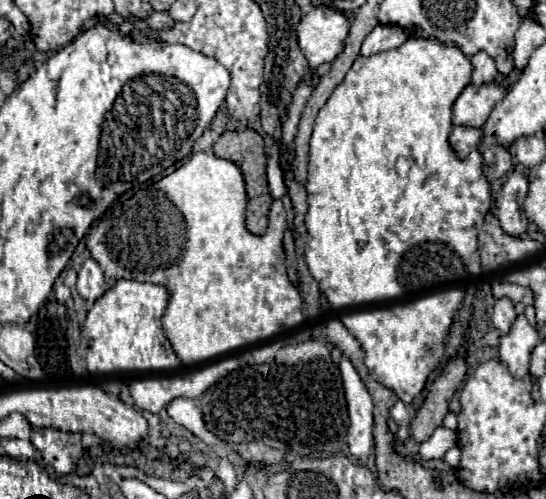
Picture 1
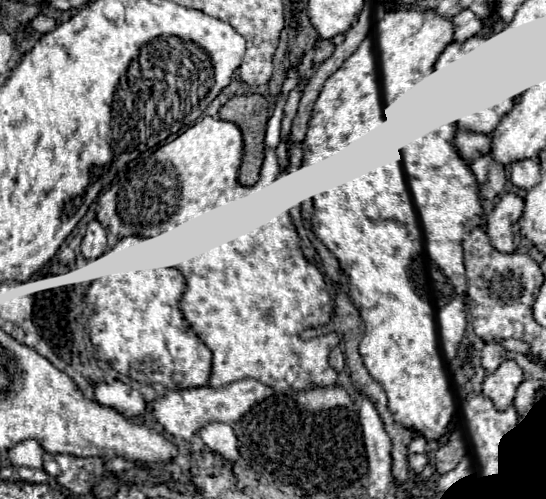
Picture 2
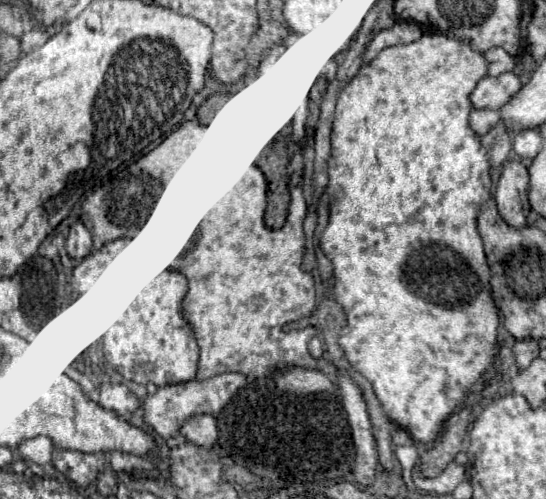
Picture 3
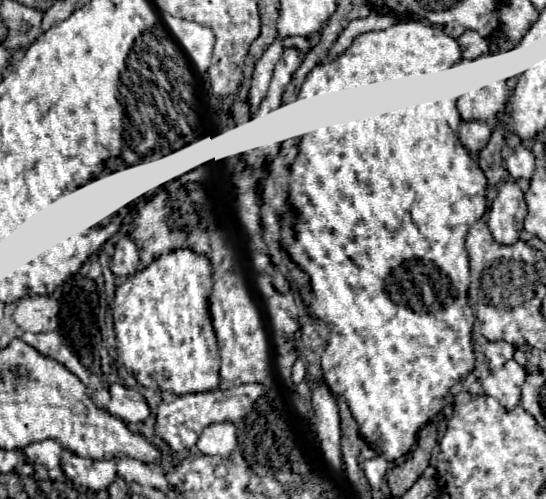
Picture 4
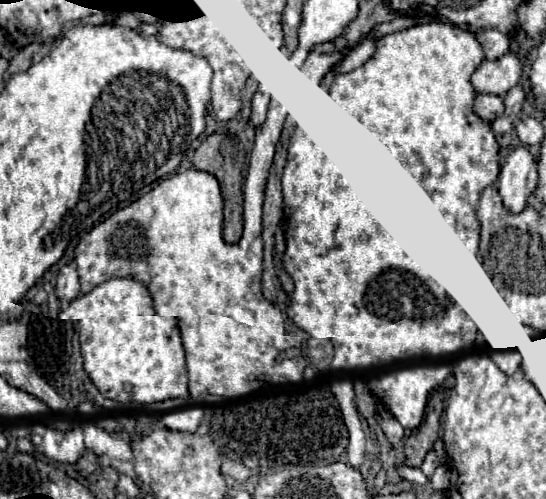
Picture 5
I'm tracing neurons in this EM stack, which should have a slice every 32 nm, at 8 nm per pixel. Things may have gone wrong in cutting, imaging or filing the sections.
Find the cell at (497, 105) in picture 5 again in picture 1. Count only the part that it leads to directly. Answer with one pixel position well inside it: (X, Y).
(464, 141)

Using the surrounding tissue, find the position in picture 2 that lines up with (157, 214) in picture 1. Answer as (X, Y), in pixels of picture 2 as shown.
(158, 175)

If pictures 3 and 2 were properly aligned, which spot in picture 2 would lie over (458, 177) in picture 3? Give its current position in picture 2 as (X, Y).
(444, 196)

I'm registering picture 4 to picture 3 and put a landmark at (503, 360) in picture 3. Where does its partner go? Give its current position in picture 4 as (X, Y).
(475, 363)

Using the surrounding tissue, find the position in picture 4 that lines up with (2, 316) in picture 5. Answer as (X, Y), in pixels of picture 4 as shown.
(33, 289)

